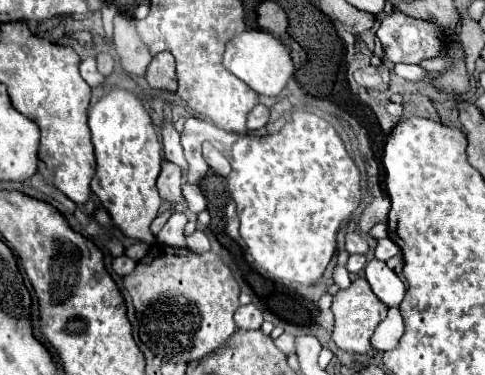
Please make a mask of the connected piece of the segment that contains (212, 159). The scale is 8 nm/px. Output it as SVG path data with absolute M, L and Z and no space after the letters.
M203 143L203 157L207 161L209 167L213 167L217 173L221 175L229 175L229 161L211 145L211 143Z

